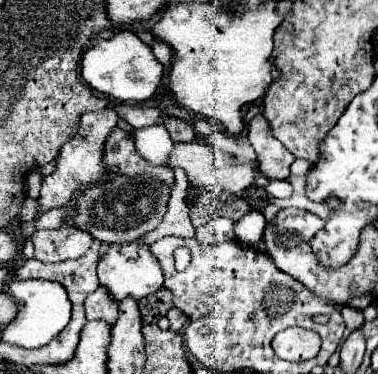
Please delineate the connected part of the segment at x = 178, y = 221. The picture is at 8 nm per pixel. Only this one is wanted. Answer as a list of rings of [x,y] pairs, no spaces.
[[[174,168],[174,190],[172,190],[172,198],[168,204],[168,212],[164,214],[162,222],[146,236],[142,238],[144,244],[154,244],[156,240],[164,238],[164,236],[182,236],[182,238],[192,238],[194,236],[194,226],[188,218],[188,206],[184,202],[186,196],[186,188],[188,188],[188,178],[186,172],[180,168]]]

